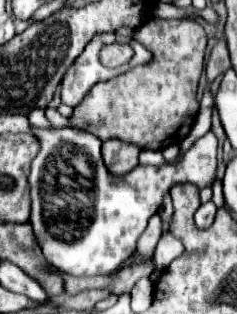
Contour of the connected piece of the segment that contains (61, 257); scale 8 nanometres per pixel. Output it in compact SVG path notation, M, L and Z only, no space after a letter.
M62 128L62 130L36 130L36 138L40 140L40 154L32 160L30 170L30 194L32 194L32 216L30 224L36 232L38 244L50 264L60 268L70 276L100 276L114 272L124 260L130 258L132 250L136 250L136 242L140 234L146 230L146 224L154 212L158 212L162 204L162 196L174 180L192 182L198 188L210 186L216 174L216 148L218 138L212 130L208 130L194 146L182 156L182 160L174 166L136 166L132 172L124 176L108 174L102 158L100 158L100 140L84 130Z

